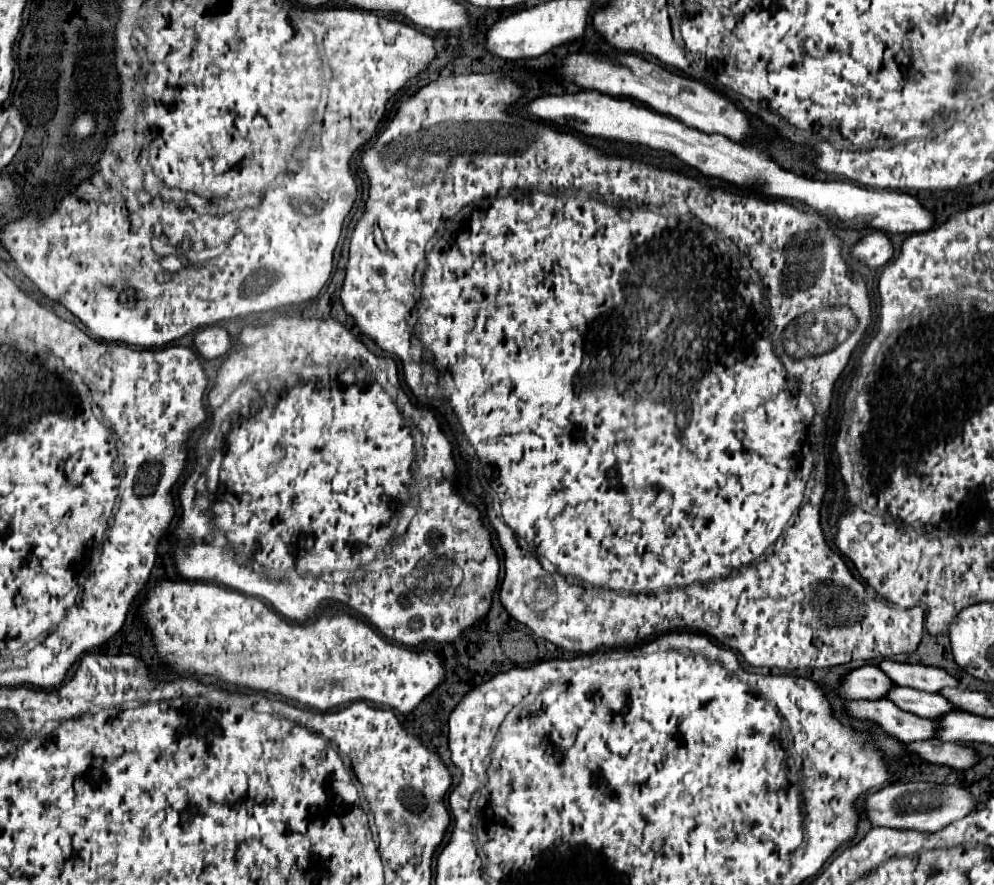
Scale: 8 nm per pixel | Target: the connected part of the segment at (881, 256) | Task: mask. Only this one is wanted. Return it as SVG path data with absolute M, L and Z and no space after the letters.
M873 231L853 247L853 257L857 257L869 267L881 267L889 263L893 253L893 243L885 231Z

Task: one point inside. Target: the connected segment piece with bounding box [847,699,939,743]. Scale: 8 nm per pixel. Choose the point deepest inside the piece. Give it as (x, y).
(905, 726)

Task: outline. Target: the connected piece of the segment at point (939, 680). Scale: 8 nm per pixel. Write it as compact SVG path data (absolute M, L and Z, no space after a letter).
M883 661L879 665L897 685L913 687L927 693L939 693L945 687L957 687L959 681L949 675L945 669L927 667L927 665L909 665L897 661Z

